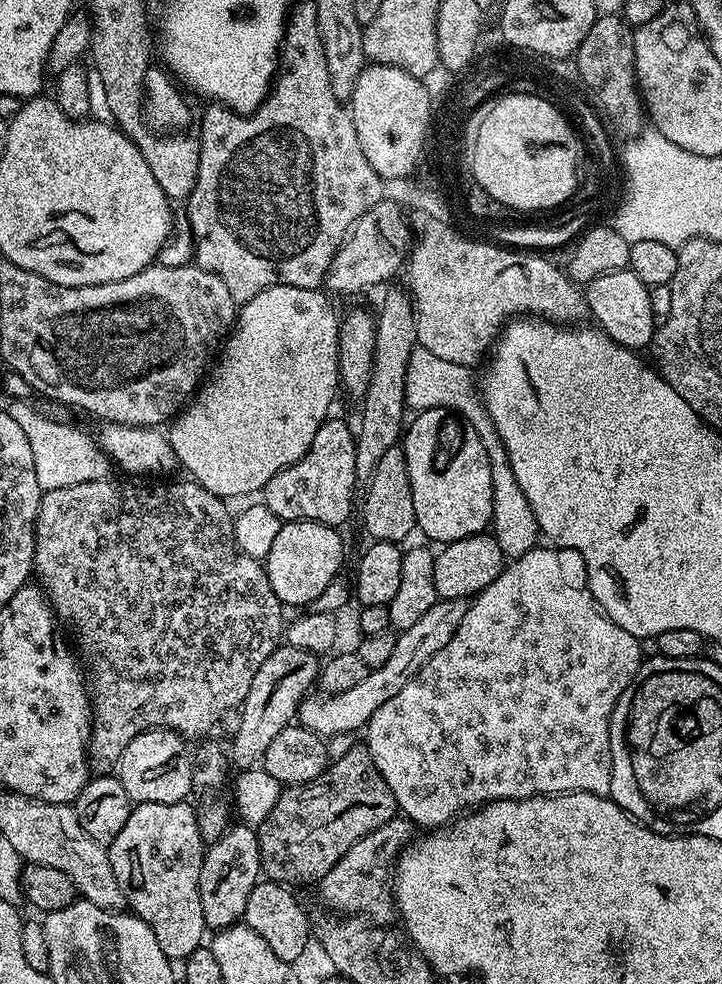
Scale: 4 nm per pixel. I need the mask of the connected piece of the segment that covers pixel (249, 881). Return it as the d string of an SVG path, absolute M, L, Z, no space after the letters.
M236 822L222 838L207 845L200 871L200 897L205 929L223 930L243 921L246 902L250 902L250 894L262 876L256 833L255 827Z

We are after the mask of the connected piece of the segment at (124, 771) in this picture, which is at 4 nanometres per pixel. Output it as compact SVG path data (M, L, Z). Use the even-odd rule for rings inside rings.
M155 728L138 734L138 738L134 738L126 750L122 750L114 775L122 782L122 790L126 790L128 797L136 804L173 804L191 797L193 767L194 756L189 741L169 728Z

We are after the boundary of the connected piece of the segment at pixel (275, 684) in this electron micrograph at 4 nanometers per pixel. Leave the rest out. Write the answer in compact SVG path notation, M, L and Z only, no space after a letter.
M287 646L275 648L270 658L258 666L258 674L254 674L254 683L250 685L250 694L246 694L238 712L240 725L232 740L232 750L230 746L230 760L233 765L237 764L237 769L254 768L263 761L270 742L297 719L304 697L313 691L320 679L321 667L322 660L317 653Z

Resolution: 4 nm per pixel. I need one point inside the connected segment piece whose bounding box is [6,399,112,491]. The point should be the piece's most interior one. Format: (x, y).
(64, 455)

